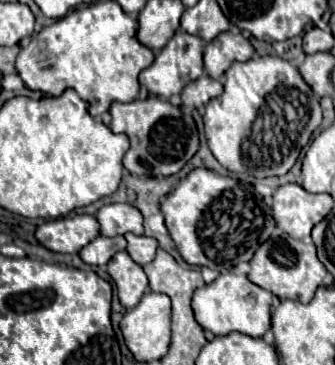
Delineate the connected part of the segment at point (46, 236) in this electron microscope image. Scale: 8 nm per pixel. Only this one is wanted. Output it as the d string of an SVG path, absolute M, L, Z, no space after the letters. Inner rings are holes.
M70 215L44 221L36 229L36 239L42 247L58 253L78 253L84 245L96 239L100 225L92 215Z

